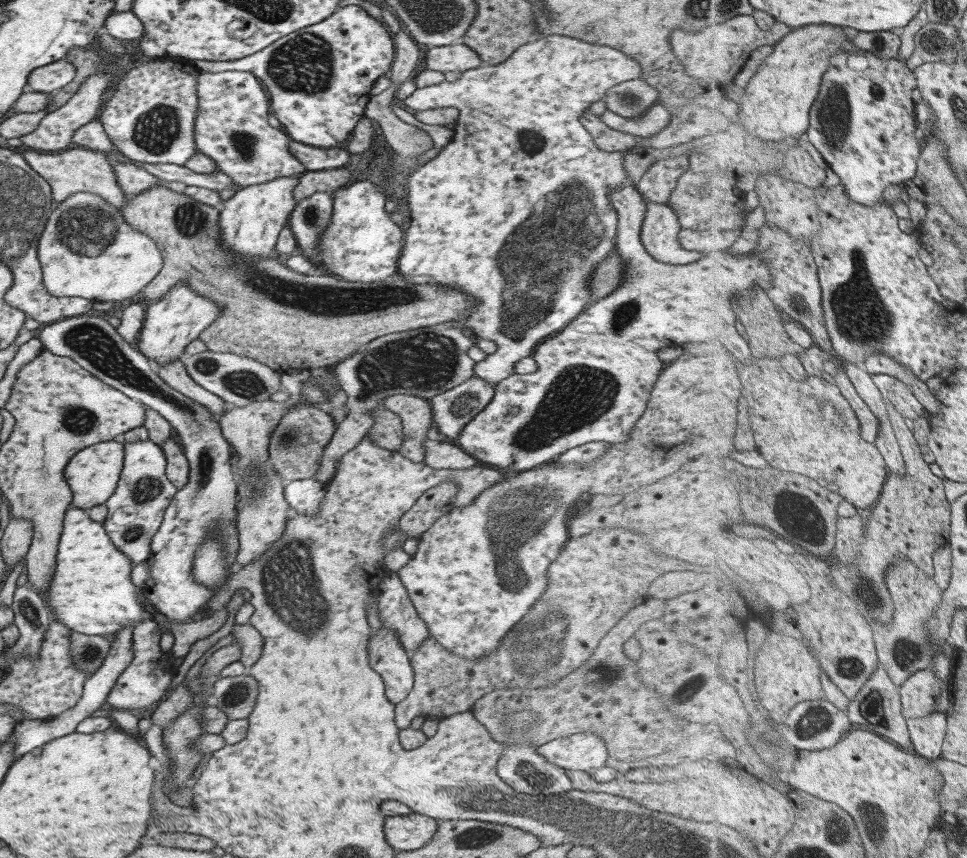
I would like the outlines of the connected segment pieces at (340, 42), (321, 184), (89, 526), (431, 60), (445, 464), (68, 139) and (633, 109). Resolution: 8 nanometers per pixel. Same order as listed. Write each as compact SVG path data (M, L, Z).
M344 5L323 22L296 30L251 56L224 62L194 61L192 64L201 73L238 70L254 74L268 93L269 110L292 140L320 149L331 149L348 140L348 136L358 128L358 121L365 116L364 110L373 100L370 92L378 78L389 74L394 54L393 35L382 22L372 18L359 5Z
M344 167L307 171L300 175L300 180L294 187L294 200L300 202L316 192L331 194L334 190L350 183L350 171Z
M73 508L65 512L63 526L56 574L50 586L52 600L44 600L44 604L54 606L54 615L65 626L88 636L108 637L145 622L149 615L142 609L132 582L132 562L112 544L102 523L90 520L85 509Z
M462 42L429 48L426 56L427 68L441 73L450 71L464 73L466 70L478 68L482 64L484 63L478 54Z
M431 439L424 442L426 449L423 460L434 470L444 469L468 469L476 464L476 457L463 451L456 443L442 443Z
M97 72L97 74L90 74L89 78L86 78L78 87L78 93L70 98L69 101L64 103L64 106L49 112L38 124L38 128L33 130L29 135L20 136L22 143L30 149L35 151L52 153L56 151L64 151L67 146L73 142L72 134L75 130L78 130L80 126L88 124L88 122L94 119L96 110L100 106L100 100L102 100L102 94L104 90L110 85L111 72Z
M631 79L610 88L603 99L606 109L624 117L638 117L658 101L658 95L658 90L644 80Z

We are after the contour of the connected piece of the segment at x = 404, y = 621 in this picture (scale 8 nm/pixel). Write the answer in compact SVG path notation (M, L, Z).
M388 570L378 590L378 617L385 628L395 630L409 658L426 641L428 628L412 604L397 571Z

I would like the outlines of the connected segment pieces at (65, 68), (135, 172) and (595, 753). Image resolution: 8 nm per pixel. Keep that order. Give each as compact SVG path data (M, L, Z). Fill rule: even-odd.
M64 58L32 70L27 84L34 92L51 93L71 84L76 72L74 64Z
M133 162L116 164L114 174L116 174L118 186L126 194L126 199L136 197L138 193L150 189L152 185L158 185L158 183L163 182L160 178L156 178L150 172L140 168L140 166L136 166Z
M576 733L557 738L540 745L538 753L559 768L586 772L606 766L608 758L606 743L596 733Z

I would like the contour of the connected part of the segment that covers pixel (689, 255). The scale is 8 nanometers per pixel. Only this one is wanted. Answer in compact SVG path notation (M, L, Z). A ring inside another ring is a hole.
M646 201L646 216L640 233L641 242L654 259L685 265L700 260L705 253L688 251L678 242L681 226L673 208L669 205Z

